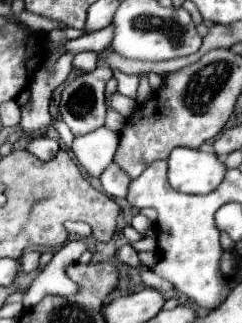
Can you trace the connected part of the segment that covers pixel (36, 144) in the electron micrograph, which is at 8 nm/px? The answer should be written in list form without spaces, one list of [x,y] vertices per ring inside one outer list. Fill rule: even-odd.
[[[39,137],[39,139],[31,139],[29,145],[27,145],[27,151],[33,153],[37,159],[41,161],[51,161],[57,151],[59,151],[59,141],[55,139],[49,139],[49,137]]]

